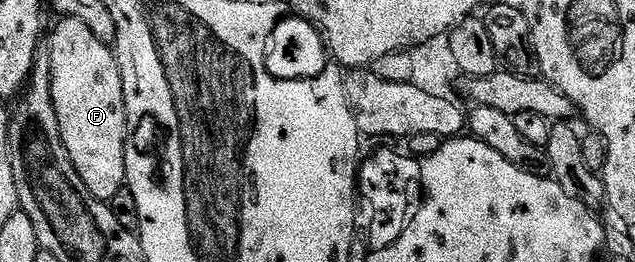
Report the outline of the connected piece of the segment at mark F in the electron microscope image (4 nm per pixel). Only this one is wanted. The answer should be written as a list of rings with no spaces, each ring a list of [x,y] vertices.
[[[71,17],[59,20],[60,24],[52,31],[52,100],[58,113],[58,125],[62,133],[62,141],[66,145],[66,153],[78,173],[82,177],[82,185],[90,189],[95,199],[111,201],[120,191],[125,190],[126,157],[124,147],[127,145],[127,113],[124,108],[124,90],[120,66],[113,48],[109,44],[98,41],[94,33],[90,33],[90,25],[82,25],[82,21]]]

